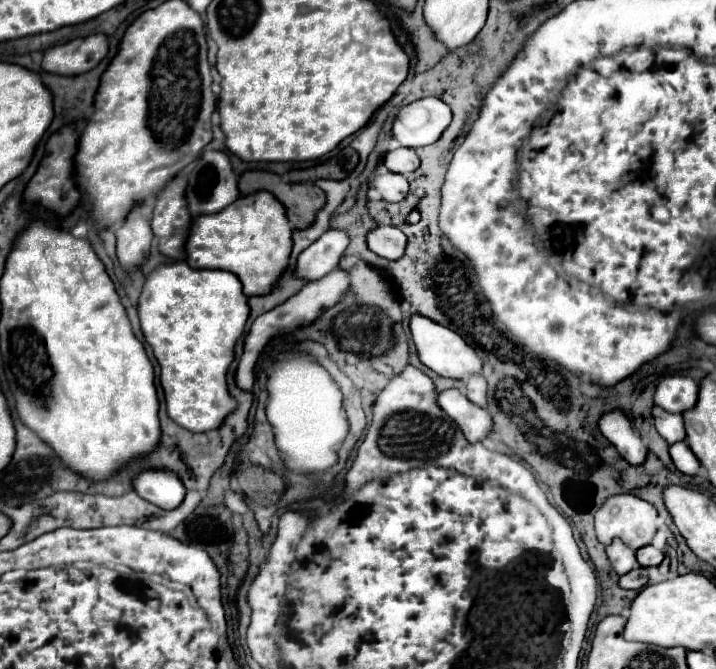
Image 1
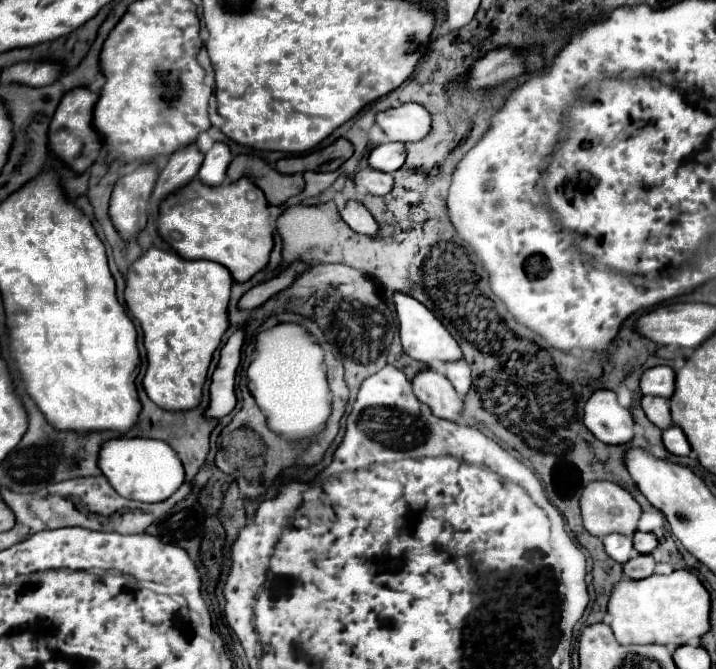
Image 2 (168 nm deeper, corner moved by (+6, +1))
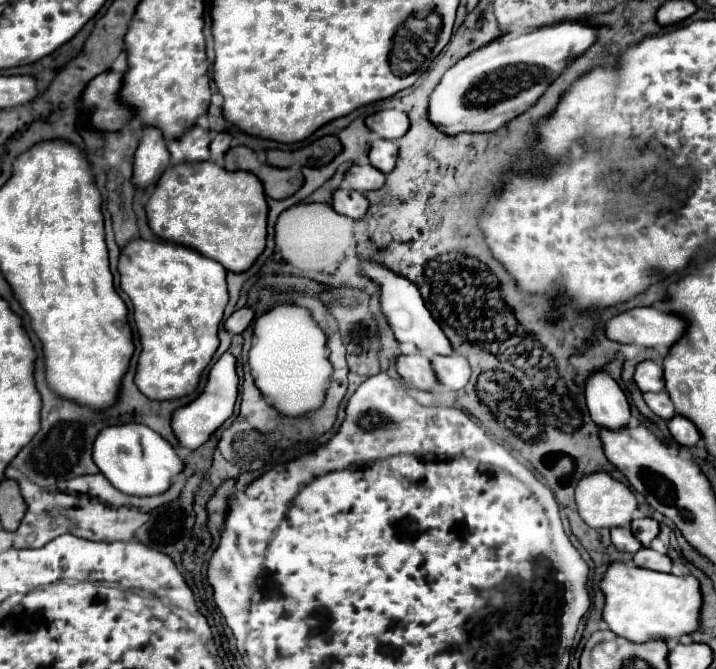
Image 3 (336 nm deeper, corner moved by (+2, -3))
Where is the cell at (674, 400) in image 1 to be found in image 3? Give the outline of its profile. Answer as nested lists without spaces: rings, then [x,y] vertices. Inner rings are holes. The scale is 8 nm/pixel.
[[[643,361],[637,365],[635,371],[635,383],[637,387],[647,393],[659,393],[665,389],[665,377],[663,377],[663,367],[655,361]]]

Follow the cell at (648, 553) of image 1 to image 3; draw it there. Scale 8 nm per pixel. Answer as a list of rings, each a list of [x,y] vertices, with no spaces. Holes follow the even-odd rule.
[[[637,519],[631,523],[631,527],[643,547],[649,547],[649,543],[659,535],[659,523],[653,519]]]

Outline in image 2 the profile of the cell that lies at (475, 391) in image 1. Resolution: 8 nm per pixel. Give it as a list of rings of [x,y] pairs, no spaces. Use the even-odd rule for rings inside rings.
[[[465,359],[447,361],[443,367],[445,367],[445,377],[453,383],[457,393],[465,395],[465,391],[469,391],[469,383],[471,383],[471,369],[469,369],[467,361]]]

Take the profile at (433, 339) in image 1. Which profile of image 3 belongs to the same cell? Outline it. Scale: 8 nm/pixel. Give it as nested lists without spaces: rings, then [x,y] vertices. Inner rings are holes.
[[[365,261],[361,267],[381,287],[381,307],[399,343],[411,343],[425,355],[451,355],[453,353],[453,347],[449,339],[445,337],[445,333],[441,331],[441,325],[433,319],[431,311],[425,307],[425,301],[421,299],[421,293],[417,291],[413,283],[409,283],[409,279],[395,275],[393,271],[387,271],[385,267],[377,263]]]

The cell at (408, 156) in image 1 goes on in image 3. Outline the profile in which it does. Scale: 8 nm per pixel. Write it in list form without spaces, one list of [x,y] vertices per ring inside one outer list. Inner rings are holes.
[[[379,139],[369,149],[369,161],[371,161],[371,165],[375,169],[383,171],[383,173],[393,171],[395,163],[397,163],[397,155],[399,155],[399,147],[397,147],[395,141]]]

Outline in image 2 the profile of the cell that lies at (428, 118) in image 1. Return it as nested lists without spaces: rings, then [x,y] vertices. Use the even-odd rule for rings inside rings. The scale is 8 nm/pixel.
[[[417,103],[399,105],[395,109],[387,109],[377,113],[377,125],[385,131],[389,141],[411,143],[423,139],[431,127],[431,115],[425,107]]]

